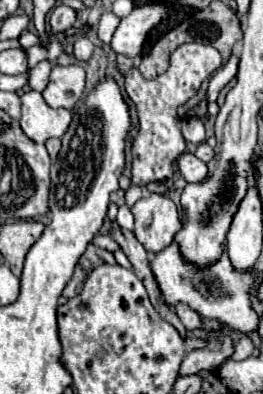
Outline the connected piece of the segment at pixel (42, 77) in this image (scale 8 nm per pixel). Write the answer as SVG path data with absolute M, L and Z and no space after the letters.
M48 60L38 62L38 64L36 64L36 66L30 70L30 80L28 80L28 86L30 86L32 90L42 92L42 90L48 86L50 70L52 70L52 64L50 64Z

